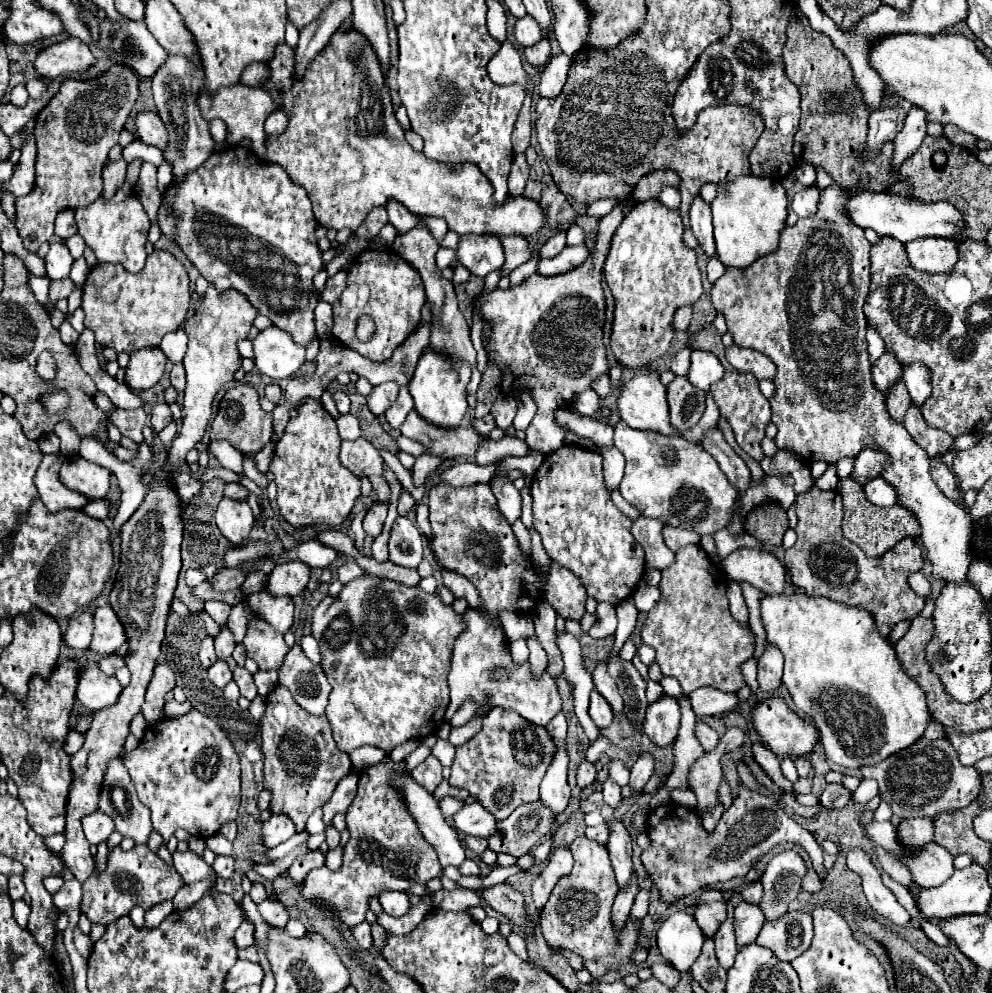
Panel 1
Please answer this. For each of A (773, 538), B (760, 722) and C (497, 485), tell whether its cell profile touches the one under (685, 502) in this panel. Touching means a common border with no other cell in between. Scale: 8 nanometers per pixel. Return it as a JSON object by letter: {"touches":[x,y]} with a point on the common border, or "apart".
{"A":{"touches":[766,503]},"B":"apart","C":"apart"}

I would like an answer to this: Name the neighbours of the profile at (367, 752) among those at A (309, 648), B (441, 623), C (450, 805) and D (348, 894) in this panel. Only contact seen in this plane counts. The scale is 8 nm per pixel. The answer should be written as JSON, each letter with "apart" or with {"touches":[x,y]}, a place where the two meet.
{"A":"apart","B":{"touches":[370,745]},"C":"apart","D":{"touches":[375,764]}}

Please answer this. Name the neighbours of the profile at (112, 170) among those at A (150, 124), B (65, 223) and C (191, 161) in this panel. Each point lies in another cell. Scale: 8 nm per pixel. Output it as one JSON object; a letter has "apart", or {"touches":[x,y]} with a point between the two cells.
{"A":"apart","B":"apart","C":"apart"}

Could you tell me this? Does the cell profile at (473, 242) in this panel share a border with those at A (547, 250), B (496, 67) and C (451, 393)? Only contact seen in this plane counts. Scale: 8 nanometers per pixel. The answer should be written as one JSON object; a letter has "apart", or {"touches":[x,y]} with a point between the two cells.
{"A":"apart","B":"apart","C":"apart"}

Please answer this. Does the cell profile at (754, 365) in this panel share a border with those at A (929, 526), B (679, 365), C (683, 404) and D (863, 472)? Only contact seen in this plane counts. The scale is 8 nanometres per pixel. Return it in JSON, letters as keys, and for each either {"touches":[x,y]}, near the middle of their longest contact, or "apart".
{"A":{"touches":[761,353]},"B":"apart","C":"apart","D":"apart"}

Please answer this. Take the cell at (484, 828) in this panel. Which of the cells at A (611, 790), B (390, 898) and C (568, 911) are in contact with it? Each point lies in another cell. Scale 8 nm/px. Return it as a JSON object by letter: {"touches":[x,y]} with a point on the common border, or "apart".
{"A":"apart","B":"apart","C":"apart"}

